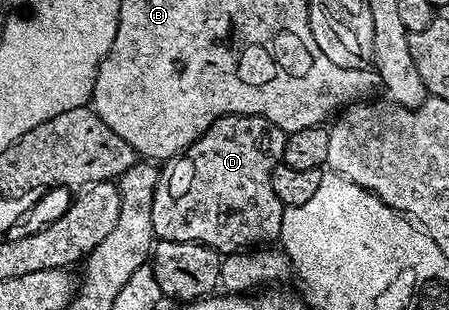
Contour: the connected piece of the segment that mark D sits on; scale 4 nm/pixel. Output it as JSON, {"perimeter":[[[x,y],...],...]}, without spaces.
{"perimeter":[[[228,114],[219,120],[215,120],[208,126],[197,139],[185,149],[184,154],[178,154],[172,159],[166,170],[162,169],[157,176],[155,184],[155,196],[151,204],[151,224],[154,235],[160,240],[187,240],[188,242],[198,242],[204,246],[220,252],[222,255],[229,255],[233,251],[244,251],[246,248],[256,247],[258,244],[269,244],[272,240],[281,237],[281,221],[283,220],[283,207],[279,196],[275,196],[275,188],[271,188],[271,172],[281,162],[285,139],[287,135],[284,130],[280,130],[271,120],[261,118],[258,114]]]}

